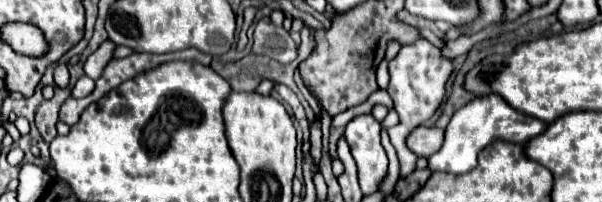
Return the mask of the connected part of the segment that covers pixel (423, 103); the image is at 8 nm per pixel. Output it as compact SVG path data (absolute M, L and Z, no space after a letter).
M416 40L414 44L400 48L396 58L388 62L388 72L390 72L388 94L392 96L396 110L400 114L398 128L390 128L388 136L390 136L392 146L396 148L396 154L400 160L400 174L404 178L410 172L414 172L414 168L416 168L416 154L406 146L406 138L416 126L430 120L434 116L434 112L440 108L440 104L446 96L446 82L448 82L450 74L454 72L454 66L452 66L452 60L446 58L436 46L432 46L426 40Z

